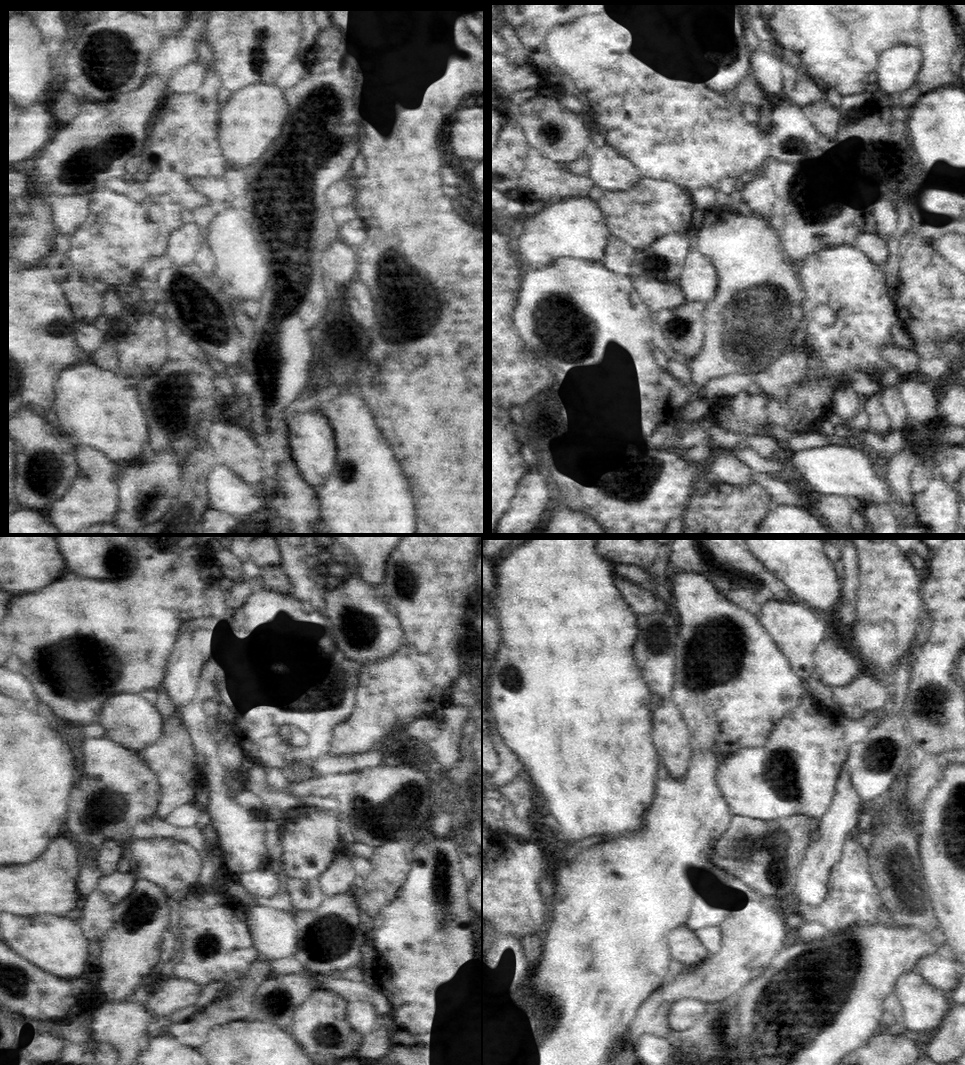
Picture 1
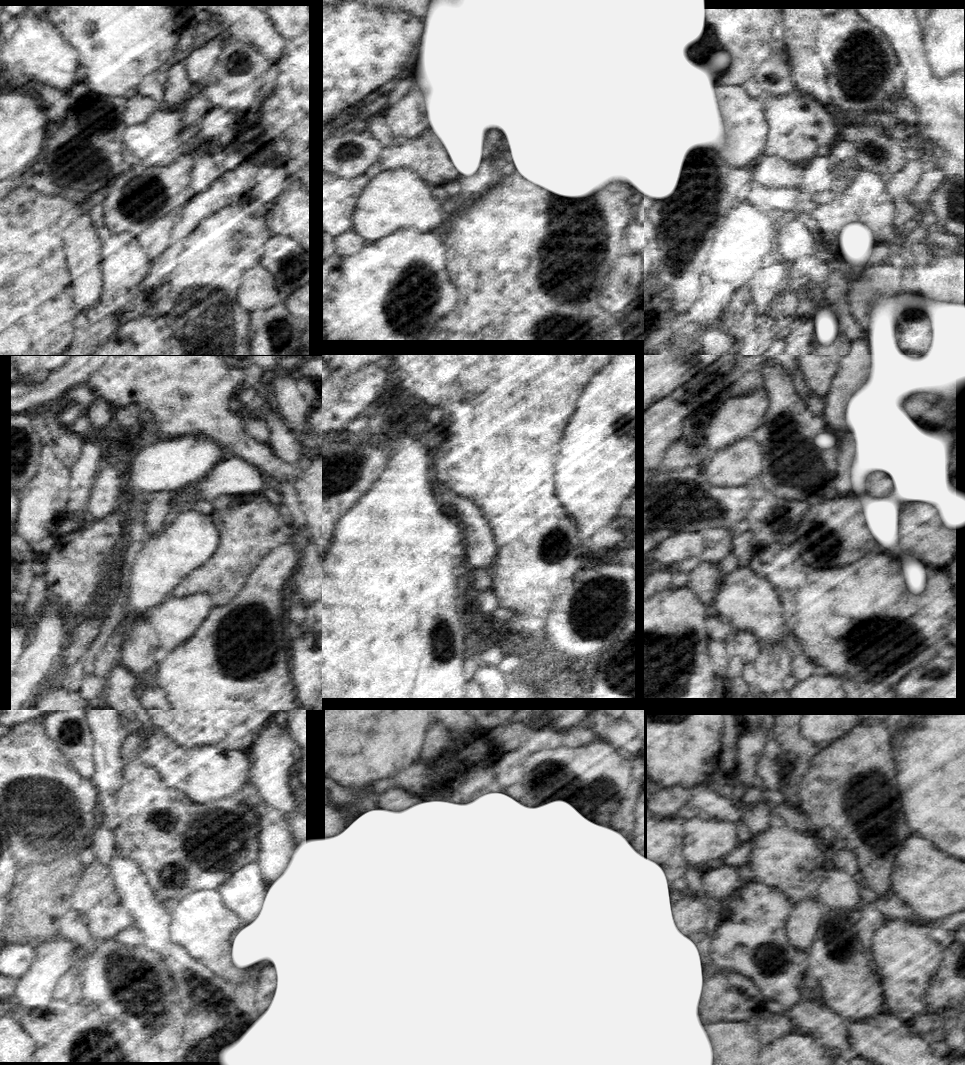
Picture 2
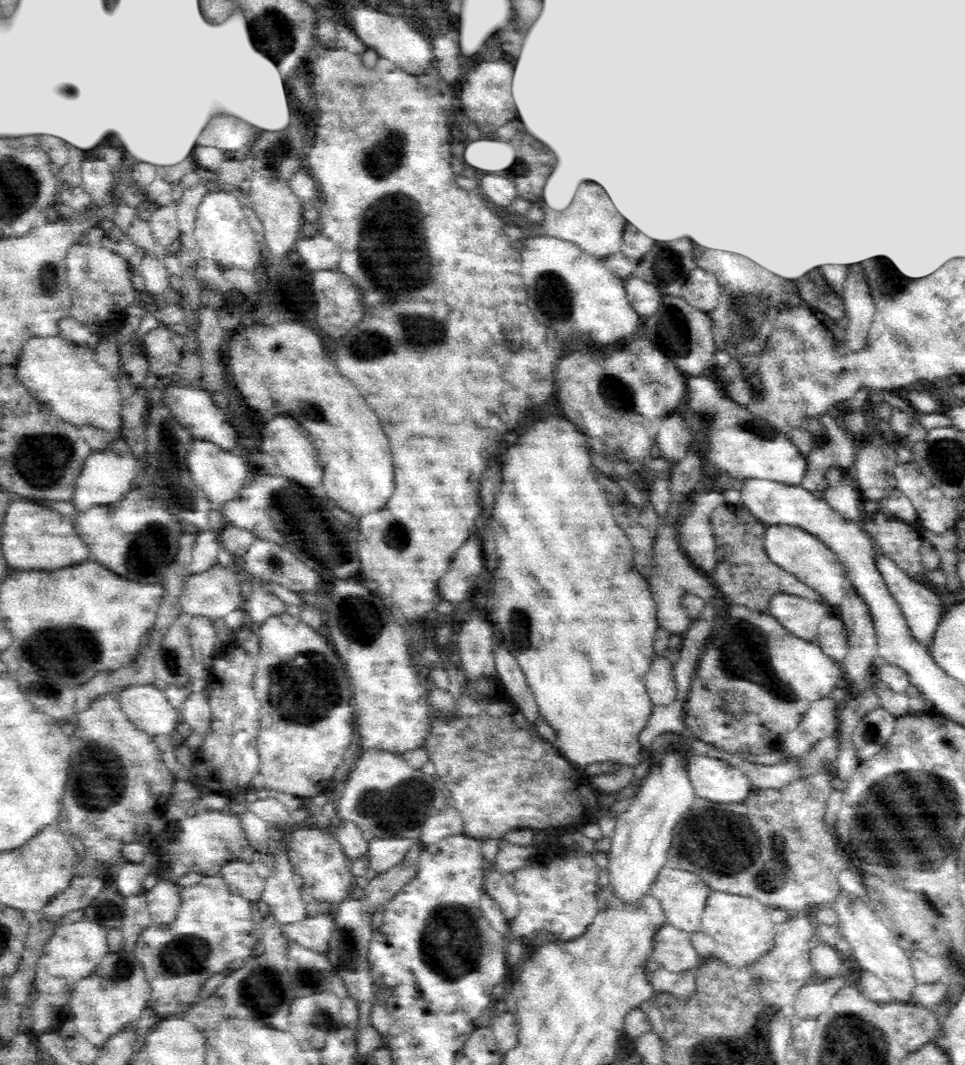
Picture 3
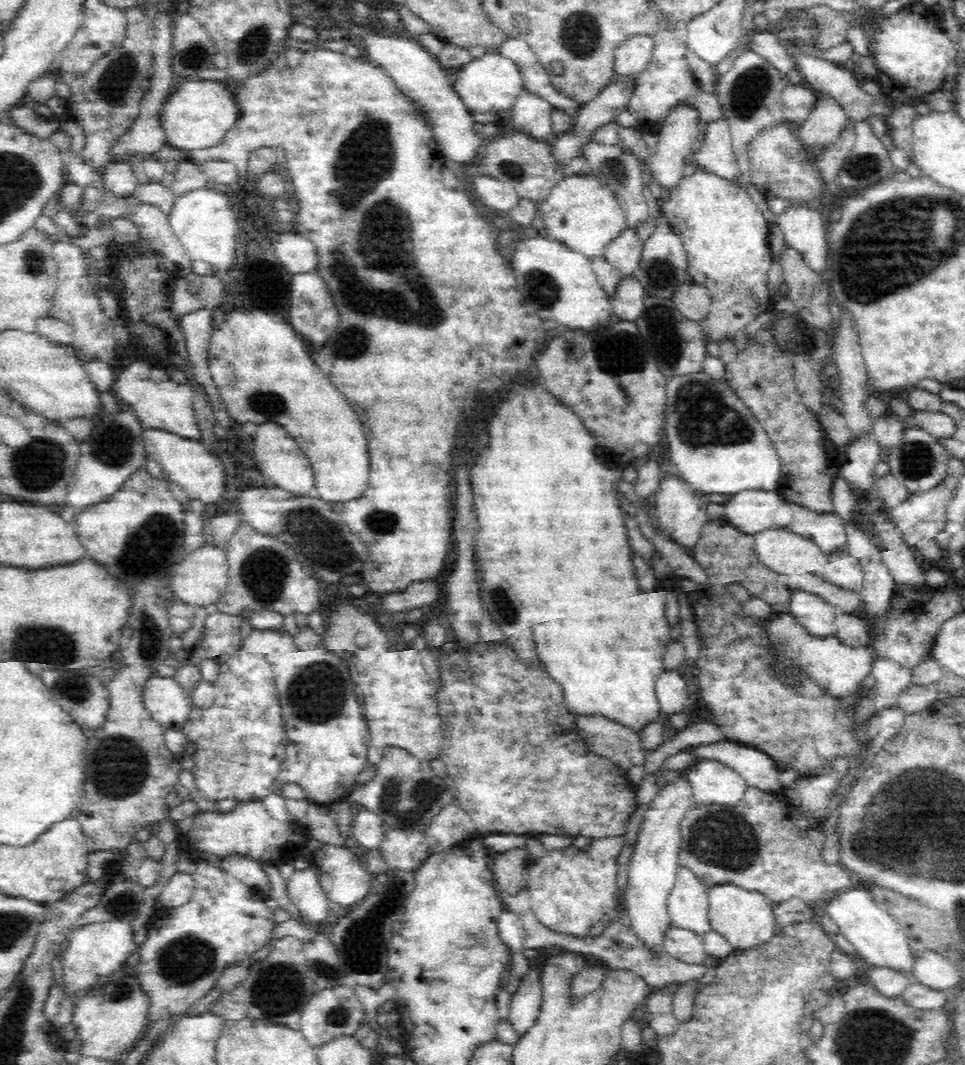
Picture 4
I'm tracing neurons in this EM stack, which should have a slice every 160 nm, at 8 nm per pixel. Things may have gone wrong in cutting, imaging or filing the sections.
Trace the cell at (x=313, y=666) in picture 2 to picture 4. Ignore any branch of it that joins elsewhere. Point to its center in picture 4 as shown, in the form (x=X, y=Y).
(x=670, y=689)

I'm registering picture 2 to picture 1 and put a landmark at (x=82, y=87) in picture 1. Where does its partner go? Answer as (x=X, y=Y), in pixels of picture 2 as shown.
(x=889, y=85)

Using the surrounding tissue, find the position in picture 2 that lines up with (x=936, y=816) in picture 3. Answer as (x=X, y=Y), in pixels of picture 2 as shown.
(x=12, y=812)

